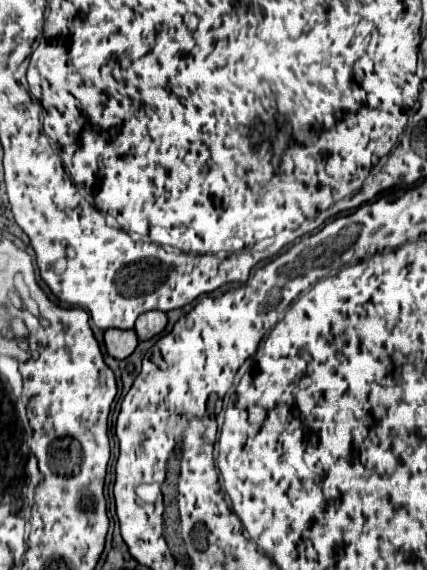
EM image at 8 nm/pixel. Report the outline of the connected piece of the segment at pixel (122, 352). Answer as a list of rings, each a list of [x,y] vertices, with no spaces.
[[[107,329],[105,331],[105,349],[111,357],[115,359],[125,359],[129,357],[135,347],[137,347],[137,335],[133,329],[123,331],[123,329]]]

